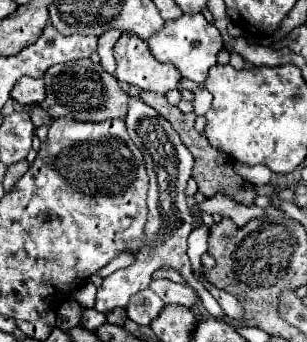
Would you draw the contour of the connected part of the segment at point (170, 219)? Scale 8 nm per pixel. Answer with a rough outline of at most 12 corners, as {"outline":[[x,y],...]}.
{"outline":[[135,93],[125,117],[149,175],[147,245],[97,289],[109,313],[171,267],[213,317],[221,305],[187,257],[193,157]]}

